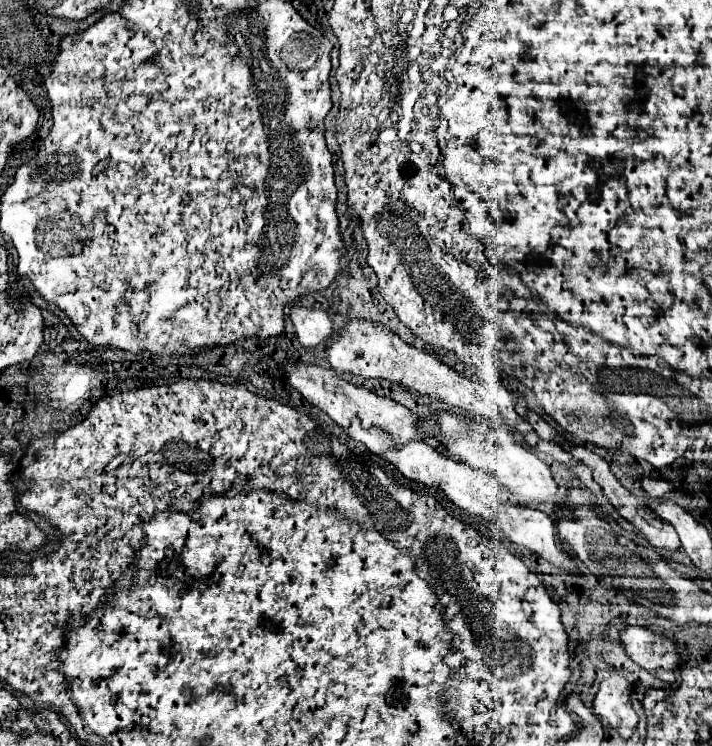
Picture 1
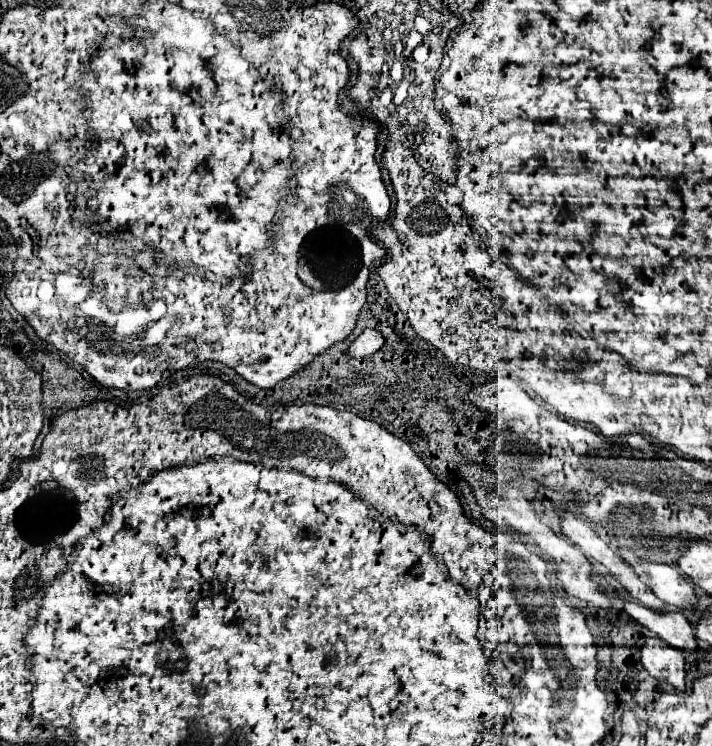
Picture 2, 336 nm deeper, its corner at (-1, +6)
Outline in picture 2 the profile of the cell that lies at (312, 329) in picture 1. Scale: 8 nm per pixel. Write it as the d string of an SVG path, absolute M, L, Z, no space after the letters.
M366 329L348 349L348 353L352 357L368 357L372 353L376 353L380 347L384 345L384 337L380 331L376 329Z

